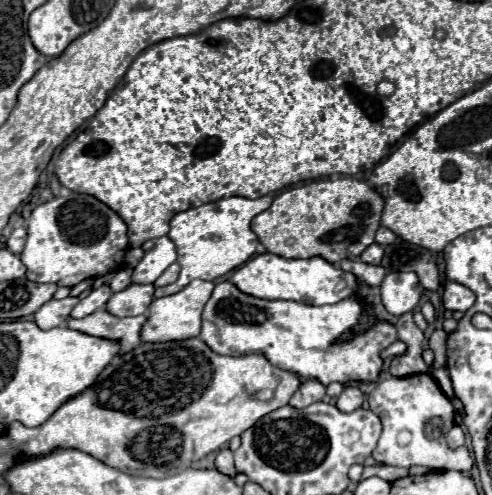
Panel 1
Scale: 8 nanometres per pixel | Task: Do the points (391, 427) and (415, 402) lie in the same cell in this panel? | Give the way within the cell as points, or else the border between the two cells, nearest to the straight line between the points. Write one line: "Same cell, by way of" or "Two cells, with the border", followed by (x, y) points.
Same cell, by way of (421, 410)

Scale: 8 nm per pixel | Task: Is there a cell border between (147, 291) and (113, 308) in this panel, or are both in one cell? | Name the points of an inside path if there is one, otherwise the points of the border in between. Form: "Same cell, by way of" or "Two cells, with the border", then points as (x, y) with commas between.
Same cell, by way of (128, 296)

